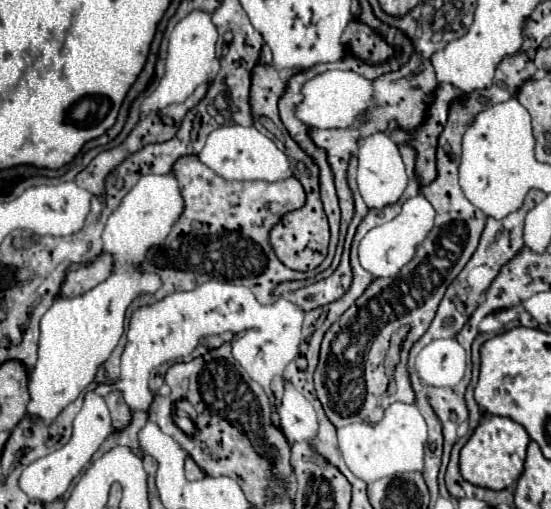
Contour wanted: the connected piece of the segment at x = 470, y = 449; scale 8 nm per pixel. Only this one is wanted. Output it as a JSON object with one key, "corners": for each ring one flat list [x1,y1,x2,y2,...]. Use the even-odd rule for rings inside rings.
{"corners":[[484,417,482,423,472,433,470,441,460,451,460,473,466,481,478,487,488,487,492,491,502,491,514,487,524,473,524,459,530,437,522,425,506,417]]}

